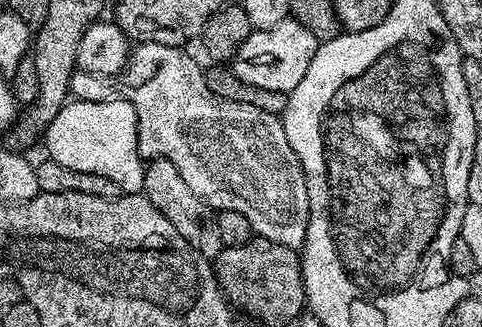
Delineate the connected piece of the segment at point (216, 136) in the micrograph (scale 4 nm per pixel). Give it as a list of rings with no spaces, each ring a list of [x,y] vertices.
[[[137,43],[131,49],[127,66],[116,76],[72,73],[71,95],[86,102],[125,100],[134,106],[138,126],[138,150],[145,161],[169,160],[182,174],[186,186],[216,212],[238,210],[250,222],[256,236],[264,236],[297,250],[304,247],[306,226],[310,214],[310,198],[306,174],[290,138],[286,138],[283,119],[277,113],[258,110],[250,102],[230,102],[218,98],[206,86],[204,68],[183,47]]]

